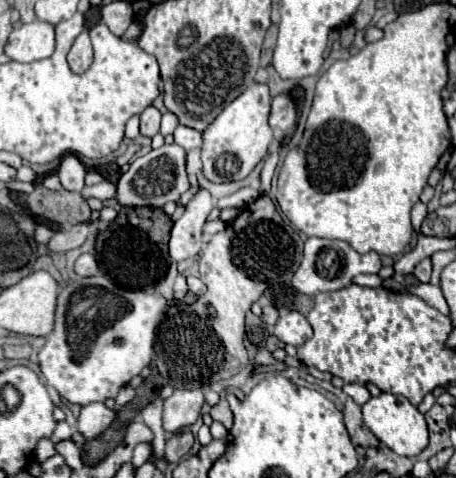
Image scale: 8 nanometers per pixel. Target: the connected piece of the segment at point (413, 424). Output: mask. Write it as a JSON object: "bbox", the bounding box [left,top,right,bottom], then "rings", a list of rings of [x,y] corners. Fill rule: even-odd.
{"bbox":[363,394,429,456],"rings":[[[379,394],[369,398],[363,404],[363,422],[385,446],[389,446],[399,456],[417,456],[429,442],[425,416],[409,400],[397,394]]]}

